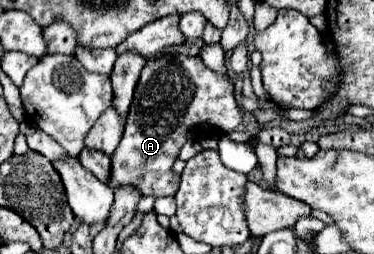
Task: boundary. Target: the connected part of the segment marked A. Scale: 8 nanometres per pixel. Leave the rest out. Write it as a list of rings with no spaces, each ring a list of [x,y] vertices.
[[[165,54],[157,56],[155,60],[147,60],[141,78],[135,86],[135,96],[129,108],[125,134],[121,138],[121,144],[117,148],[117,154],[113,154],[113,184],[111,188],[117,188],[117,184],[137,184],[145,196],[175,196],[179,188],[179,178],[173,174],[171,166],[177,160],[179,148],[187,140],[199,140],[201,136],[207,136],[215,130],[215,134],[229,134],[237,130],[237,126],[243,122],[243,112],[235,102],[233,96],[233,80],[215,74],[209,70],[199,56],[187,56],[187,54]]]

